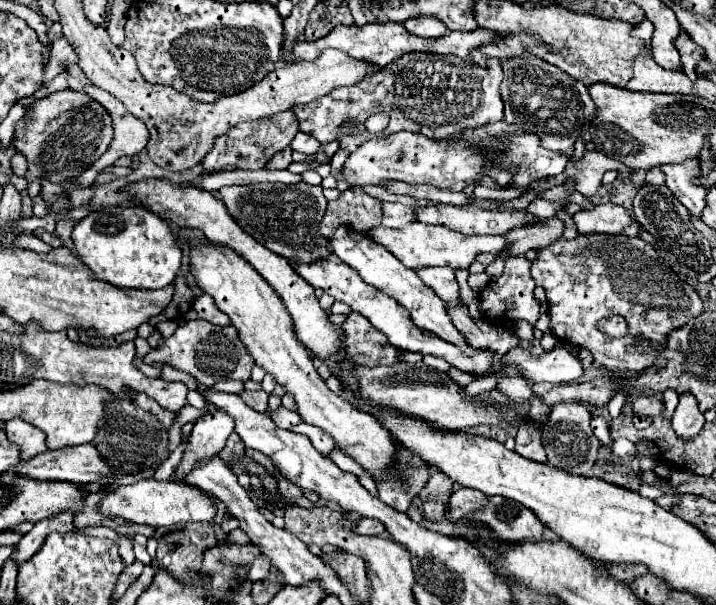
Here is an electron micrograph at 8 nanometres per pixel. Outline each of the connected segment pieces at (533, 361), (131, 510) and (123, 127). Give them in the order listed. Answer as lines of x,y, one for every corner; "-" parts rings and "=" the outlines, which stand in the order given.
539,345
531,347
531,351
515,347
515,351
507,351
505,357
507,363
523,367
531,383
549,381
553,385
561,385
571,383
585,373
581,359
565,347
553,347
551,351
545,351
=
145,479
133,485
119,487
113,493
109,493
101,501
101,511
103,515
123,517
131,523
145,523
151,527
171,527
171,525
187,523
187,521
209,521
211,523
217,515
217,505
215,505
213,495
185,481
=
87,83
85,85
85,93
93,99
97,99
103,107
109,109
109,115
113,117
113,129
115,129
115,139
109,147
109,151
105,151
105,155
91,167
87,169
81,177
79,183
87,183
93,185
93,181
97,179
97,175
105,169
115,165
115,161
123,155
131,155
131,153
139,153
145,149
147,141
149,141
149,131
147,127
135,117
131,115
123,103
119,103
119,99
111,97
111,93

